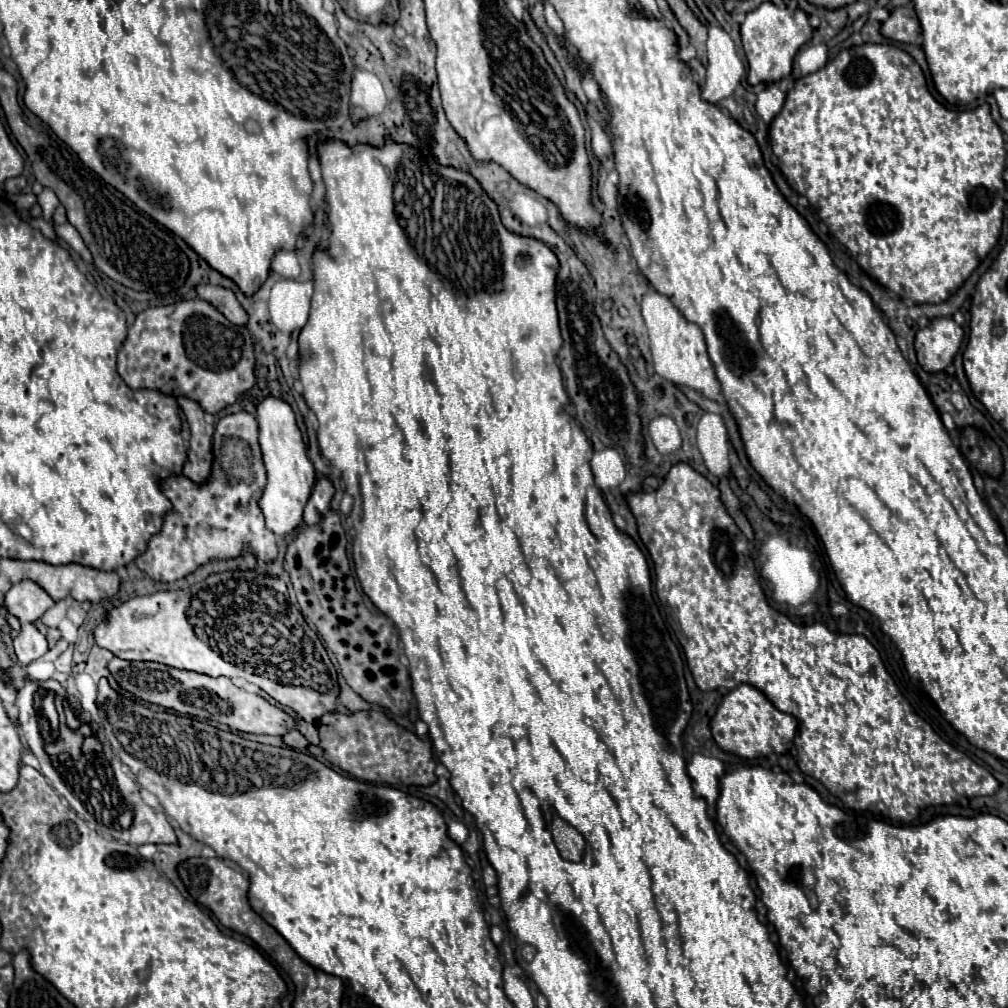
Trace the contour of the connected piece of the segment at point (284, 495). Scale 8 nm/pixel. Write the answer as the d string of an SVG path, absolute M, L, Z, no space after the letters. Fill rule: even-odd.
M273 396L265 398L257 406L257 422L259 422L259 444L267 468L267 486L259 500L259 506L265 514L267 528L275 536L285 538L303 522L303 508L315 486L317 472L311 460L307 458L301 432L295 424L295 414L287 402Z

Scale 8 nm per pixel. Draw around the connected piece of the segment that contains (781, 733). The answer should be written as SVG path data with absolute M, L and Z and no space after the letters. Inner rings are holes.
M741 684L735 690L731 690L721 706L717 708L715 718L711 720L711 732L715 742L741 758L759 758L773 754L783 754L793 746L793 738L797 732L797 720L791 714L785 714L777 710L761 690L749 684ZM771 732L771 736L769 736Z

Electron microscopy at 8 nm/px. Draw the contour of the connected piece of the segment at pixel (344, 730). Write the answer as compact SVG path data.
M335 710L331 714L323 714L315 726L319 730L319 746L325 750L325 758L357 780L375 784L403 782L407 786L431 786L437 780L429 740L401 728L383 710L359 710L353 714Z

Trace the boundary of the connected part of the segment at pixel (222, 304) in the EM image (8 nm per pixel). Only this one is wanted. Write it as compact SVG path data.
M203 284L203 286L197 286L197 292L199 292L199 296L203 300L207 300L221 314L225 314L233 324L237 324L237 326L245 326L247 324L249 316L247 316L245 308L239 304L239 300L235 298L235 294L229 288L213 286L213 284Z

